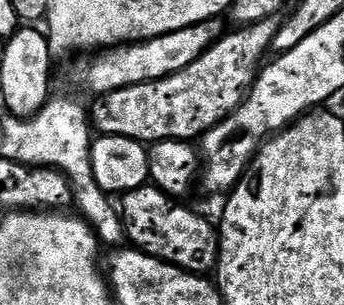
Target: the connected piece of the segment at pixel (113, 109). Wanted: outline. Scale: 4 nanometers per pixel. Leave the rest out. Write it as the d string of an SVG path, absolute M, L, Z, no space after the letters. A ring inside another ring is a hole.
M280 17L259 20L250 26L234 29L234 34L226 33L217 39L217 42L195 64L183 68L183 72L175 72L163 80L135 84L127 88L119 88L110 94L102 94L96 99L97 102L91 106L91 126L94 131L101 134L110 134L113 140L118 138L130 138L136 142L152 144L155 142L166 142L167 140L179 140L189 142L200 139L202 134L215 128L229 114L234 114L241 107L241 101L246 98L249 90L257 79L258 73L263 65L265 53L270 53L273 38L279 32L282 19Z

